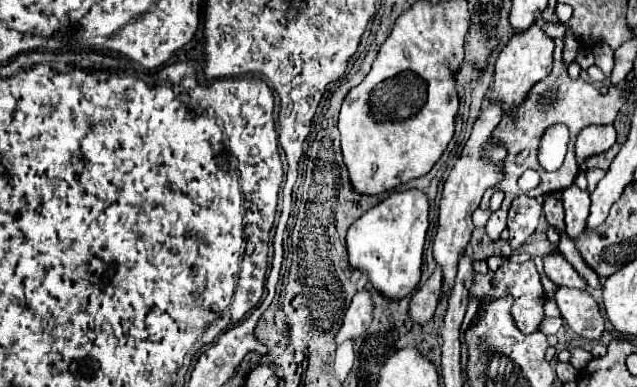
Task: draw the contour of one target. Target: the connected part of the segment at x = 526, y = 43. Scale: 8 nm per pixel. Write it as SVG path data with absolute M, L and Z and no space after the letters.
M533 24L527 32L517 32L509 40L509 44L503 48L503 52L499 54L499 58L495 62L493 84L489 88L489 98L495 104L501 104L501 110L503 110L505 116L515 118L517 110L523 104L523 100L527 98L529 90L551 72L553 46L555 46L553 40L547 38L547 34L537 24Z

